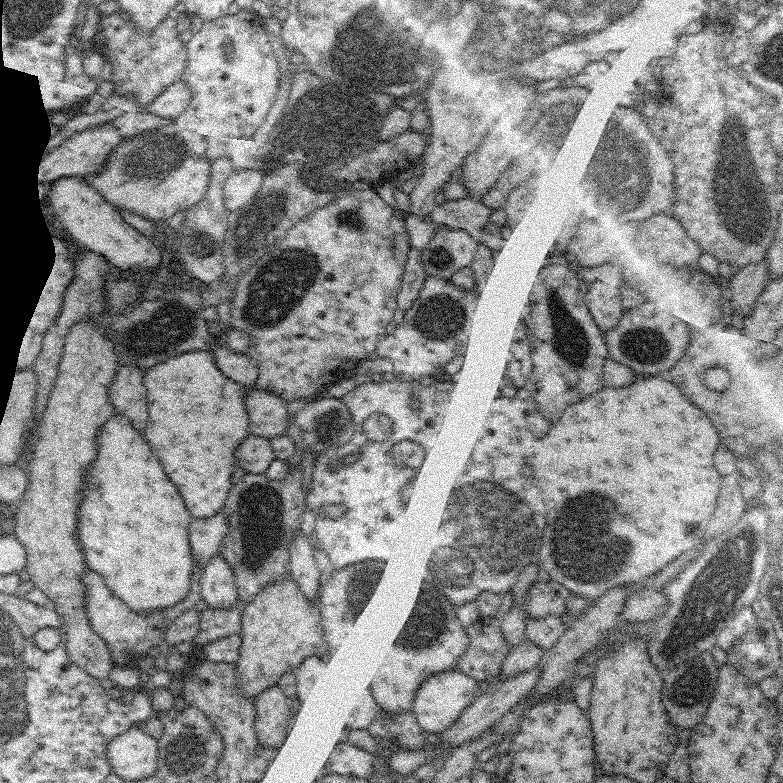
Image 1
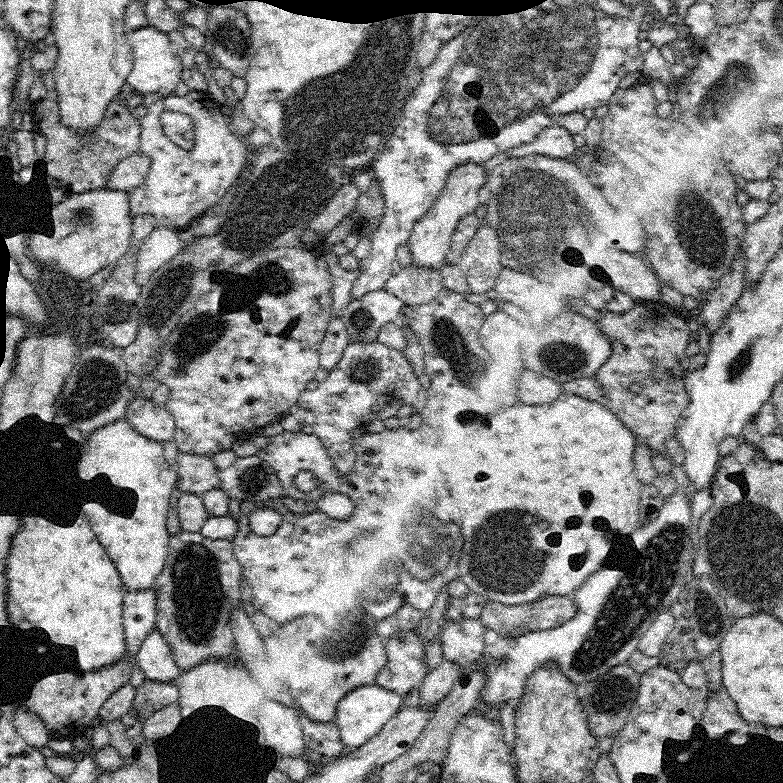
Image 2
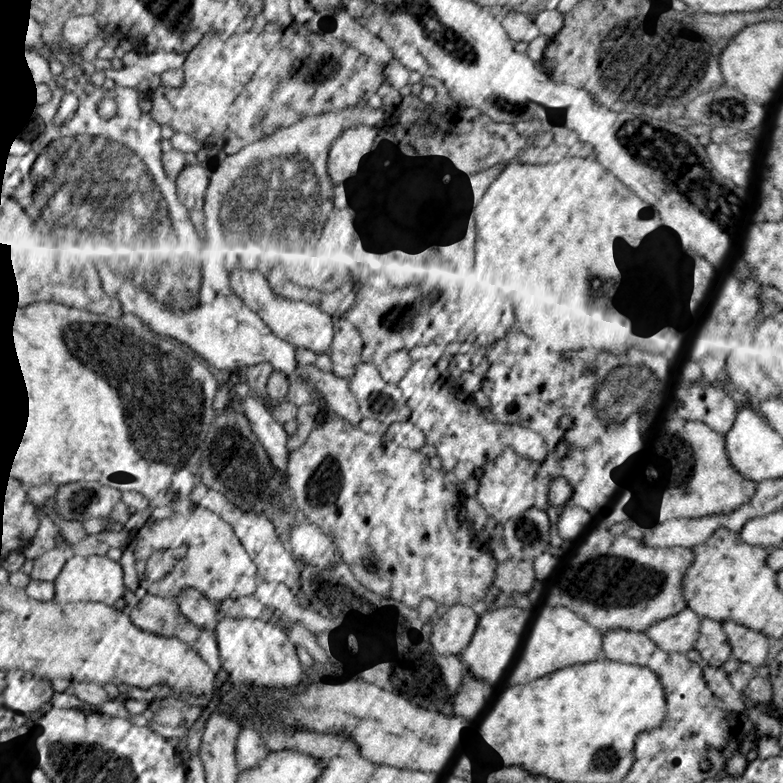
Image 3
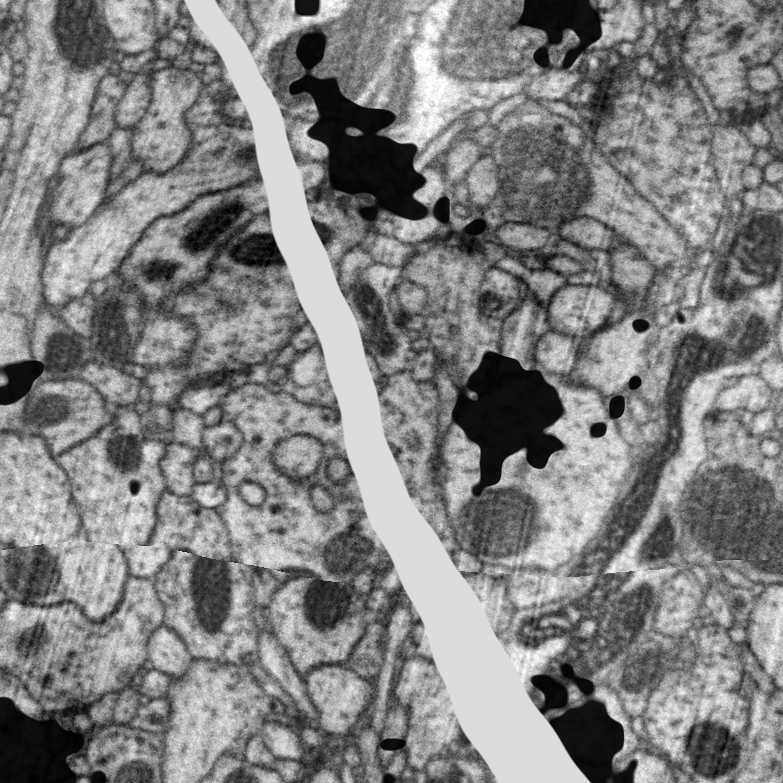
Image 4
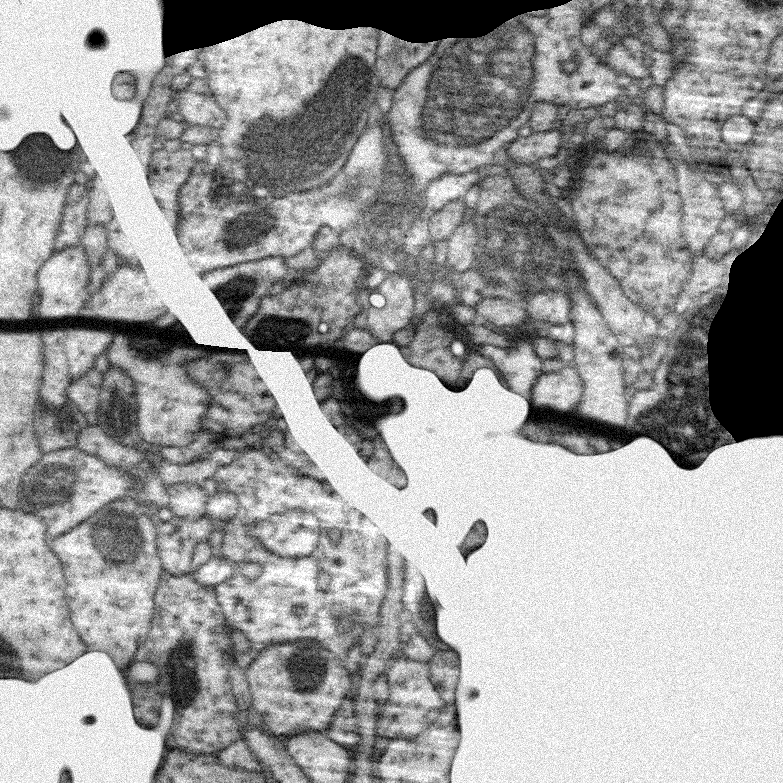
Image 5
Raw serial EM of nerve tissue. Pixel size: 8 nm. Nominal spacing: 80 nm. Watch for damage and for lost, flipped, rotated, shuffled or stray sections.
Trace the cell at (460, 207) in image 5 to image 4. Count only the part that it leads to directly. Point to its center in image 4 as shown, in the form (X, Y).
(462, 156)

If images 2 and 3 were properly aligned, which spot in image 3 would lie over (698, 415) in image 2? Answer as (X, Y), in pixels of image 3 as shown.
(504, 90)

